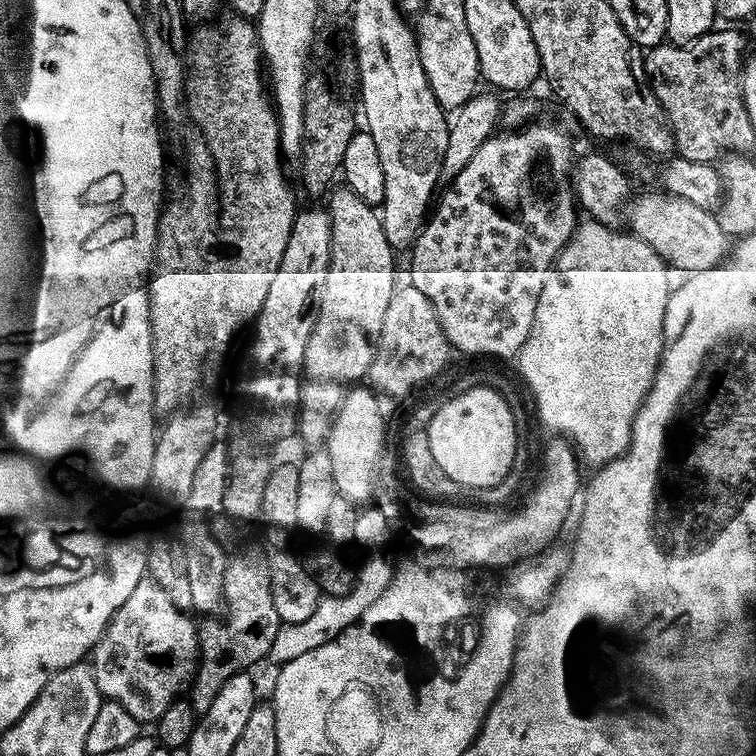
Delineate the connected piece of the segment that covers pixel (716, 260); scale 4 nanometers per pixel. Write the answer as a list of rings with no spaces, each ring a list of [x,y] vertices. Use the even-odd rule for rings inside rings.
[[[656,192],[633,195],[625,204],[623,219],[625,225],[630,226],[631,235],[645,247],[654,249],[656,255],[665,265],[671,269],[680,270],[682,274],[716,268],[727,257],[732,244],[728,235],[722,230],[722,226],[718,225],[715,213],[704,210],[702,206],[696,206],[694,202],[668,193]]]

